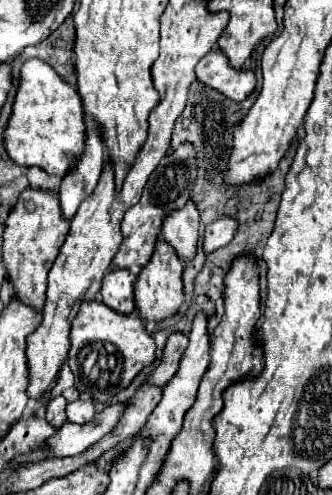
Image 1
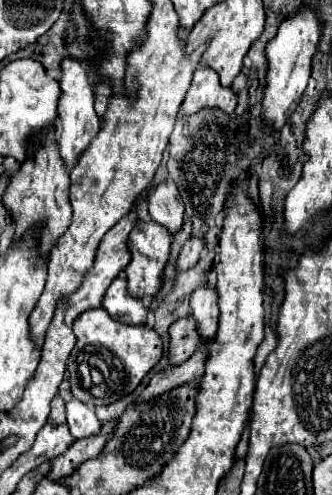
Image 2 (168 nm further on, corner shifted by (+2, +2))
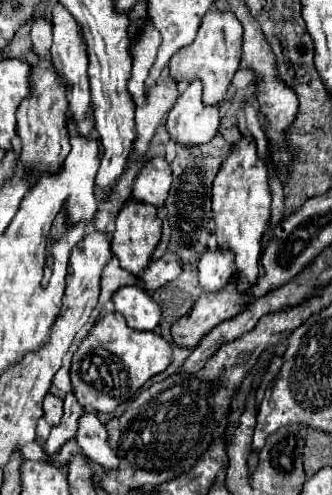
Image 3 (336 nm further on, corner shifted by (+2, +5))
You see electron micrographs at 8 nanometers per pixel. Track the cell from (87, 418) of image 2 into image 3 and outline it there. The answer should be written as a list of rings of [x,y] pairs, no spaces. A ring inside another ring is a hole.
[[[91,412],[81,414],[75,438],[77,438],[81,450],[91,460],[101,464],[103,468],[117,468],[119,460],[117,460],[117,456],[111,452],[111,448],[107,444],[107,430],[99,422],[97,414],[91,414]]]

